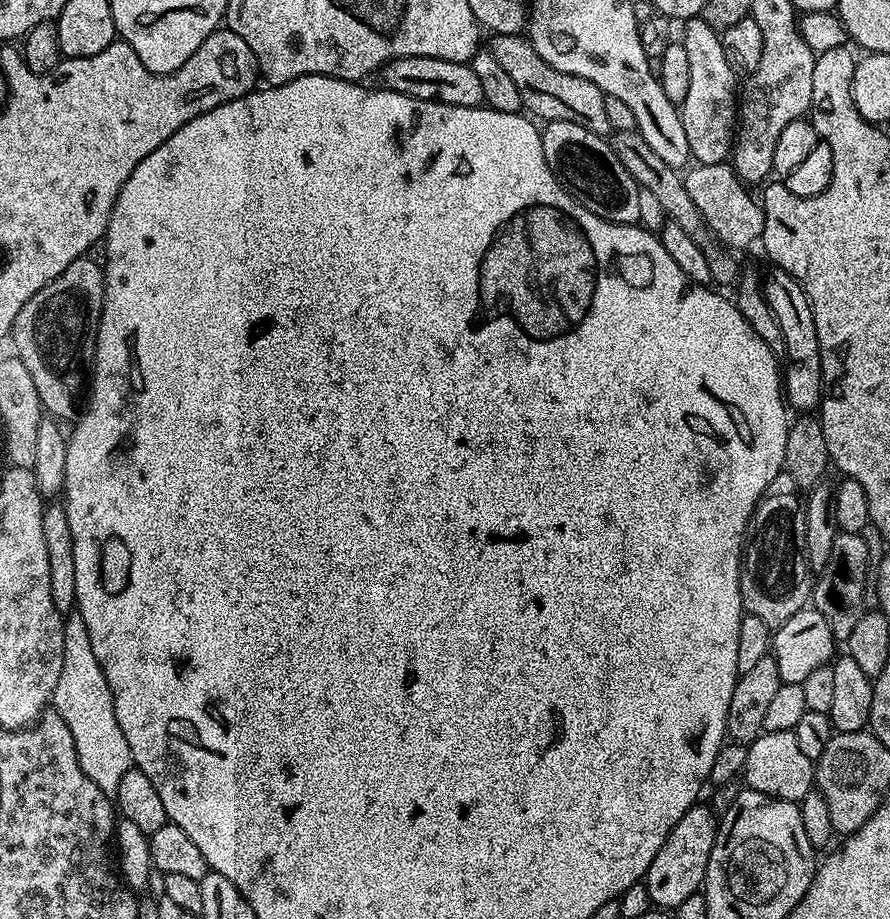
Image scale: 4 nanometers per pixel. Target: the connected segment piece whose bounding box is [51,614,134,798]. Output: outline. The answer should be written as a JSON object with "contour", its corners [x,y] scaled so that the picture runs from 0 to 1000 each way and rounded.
{"contour":[[[81,668],[72,676],[72,715],[70,716],[70,733],[65,733],[65,746],[61,746],[57,769],[79,790],[79,799],[83,799],[83,816],[88,820],[88,834],[97,841],[97,847],[110,855],[122,868],[129,867],[133,851],[137,851],[142,838],[151,835],[146,812],[142,812],[142,799],[137,799],[137,790],[133,790],[133,777],[128,777],[128,760],[124,755],[124,746],[119,742],[119,733],[115,733],[115,725],[110,725],[110,716],[106,716],[106,707],[101,703],[101,690],[97,686],[97,677],[88,668]]]}

